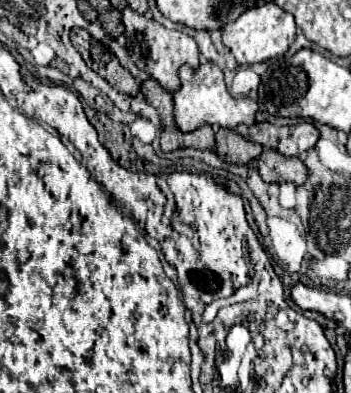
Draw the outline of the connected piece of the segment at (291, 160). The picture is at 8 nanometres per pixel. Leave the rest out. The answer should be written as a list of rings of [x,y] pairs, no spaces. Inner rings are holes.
[[[267,149],[259,157],[259,173],[267,183],[283,183],[291,181],[295,185],[303,185],[309,177],[305,163],[299,157],[285,157],[275,149]]]

